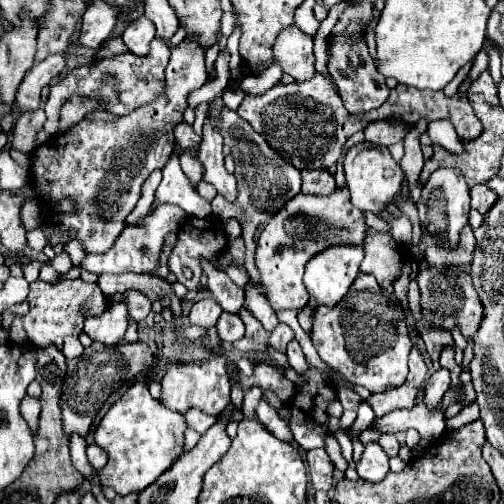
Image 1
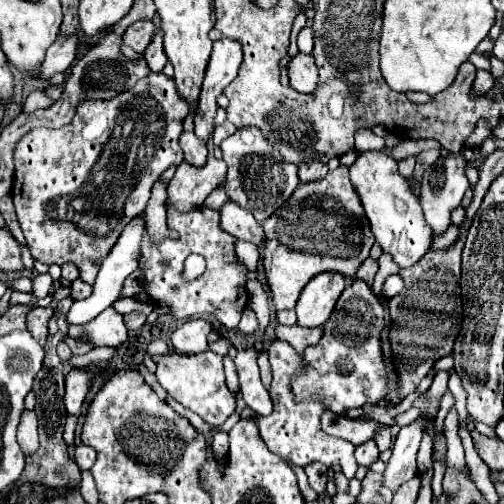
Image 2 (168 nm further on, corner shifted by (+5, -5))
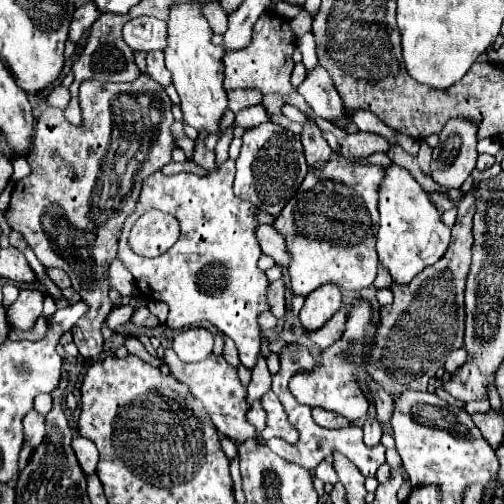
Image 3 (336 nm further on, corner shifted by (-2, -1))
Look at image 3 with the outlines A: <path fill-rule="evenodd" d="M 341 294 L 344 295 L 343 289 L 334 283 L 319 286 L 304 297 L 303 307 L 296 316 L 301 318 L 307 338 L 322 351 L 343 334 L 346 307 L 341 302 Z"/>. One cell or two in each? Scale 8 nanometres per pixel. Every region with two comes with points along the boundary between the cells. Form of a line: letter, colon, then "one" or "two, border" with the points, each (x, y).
A: two, border (343, 304), (320, 327), (304, 332)

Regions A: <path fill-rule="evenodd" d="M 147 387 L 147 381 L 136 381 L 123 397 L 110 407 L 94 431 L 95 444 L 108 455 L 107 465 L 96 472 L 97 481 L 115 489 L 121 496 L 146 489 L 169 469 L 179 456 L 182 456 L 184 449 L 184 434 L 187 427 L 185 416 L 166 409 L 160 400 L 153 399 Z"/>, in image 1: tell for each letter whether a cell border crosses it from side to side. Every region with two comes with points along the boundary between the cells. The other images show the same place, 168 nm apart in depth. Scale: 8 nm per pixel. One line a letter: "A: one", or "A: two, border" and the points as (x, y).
A: one

